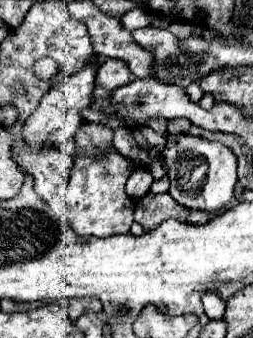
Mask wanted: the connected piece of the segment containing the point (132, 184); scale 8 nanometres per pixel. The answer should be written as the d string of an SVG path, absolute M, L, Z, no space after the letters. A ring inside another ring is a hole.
M136 170L130 178L128 178L128 184L126 184L126 194L130 198L142 198L148 190L150 190L150 184L152 184L152 174L148 170Z

